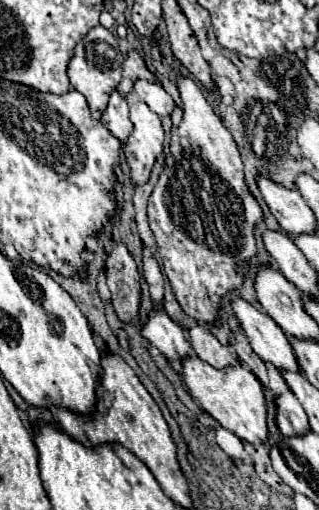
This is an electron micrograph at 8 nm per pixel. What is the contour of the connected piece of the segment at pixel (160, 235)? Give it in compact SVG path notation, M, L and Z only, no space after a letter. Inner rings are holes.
M178 73L176 77L178 77L176 87L180 91L182 111L184 111L182 123L180 127L172 129L172 139L170 139L170 151L176 165L164 167L160 181L156 183L148 199L148 221L156 239L158 253L162 257L164 273L184 313L196 319L198 323L218 325L220 323L218 311L220 311L222 297L242 287L246 263L256 257L254 227L264 219L264 213L244 181L240 151L230 131L222 125L220 117L212 111L198 85L188 77L180 77Z

